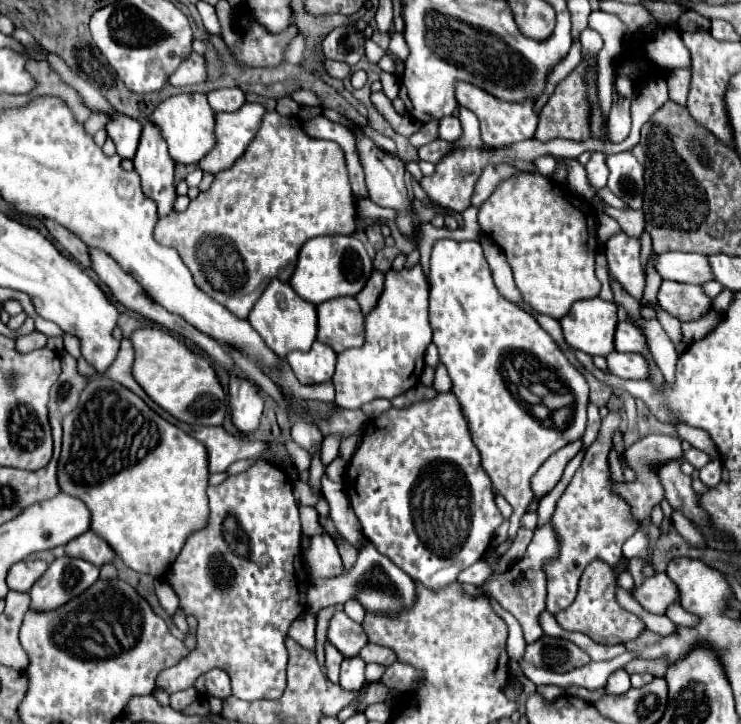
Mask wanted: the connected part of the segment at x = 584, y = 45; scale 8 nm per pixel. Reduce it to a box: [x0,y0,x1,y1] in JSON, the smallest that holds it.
[581,29,603,59]

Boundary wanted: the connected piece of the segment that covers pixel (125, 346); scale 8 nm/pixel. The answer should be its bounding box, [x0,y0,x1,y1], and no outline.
[105,337,153,403]

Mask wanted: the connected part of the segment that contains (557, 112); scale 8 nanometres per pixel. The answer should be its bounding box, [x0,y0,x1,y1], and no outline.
[535,59,595,141]

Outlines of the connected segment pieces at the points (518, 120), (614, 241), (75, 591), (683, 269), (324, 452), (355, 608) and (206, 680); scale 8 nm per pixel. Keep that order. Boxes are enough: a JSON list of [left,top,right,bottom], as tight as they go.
[[455,81,537,147],[605,231,645,299],[31,557,99,611],[655,253,715,285],[321,435,341,465],[345,601,365,623],[195,669,231,699]]

